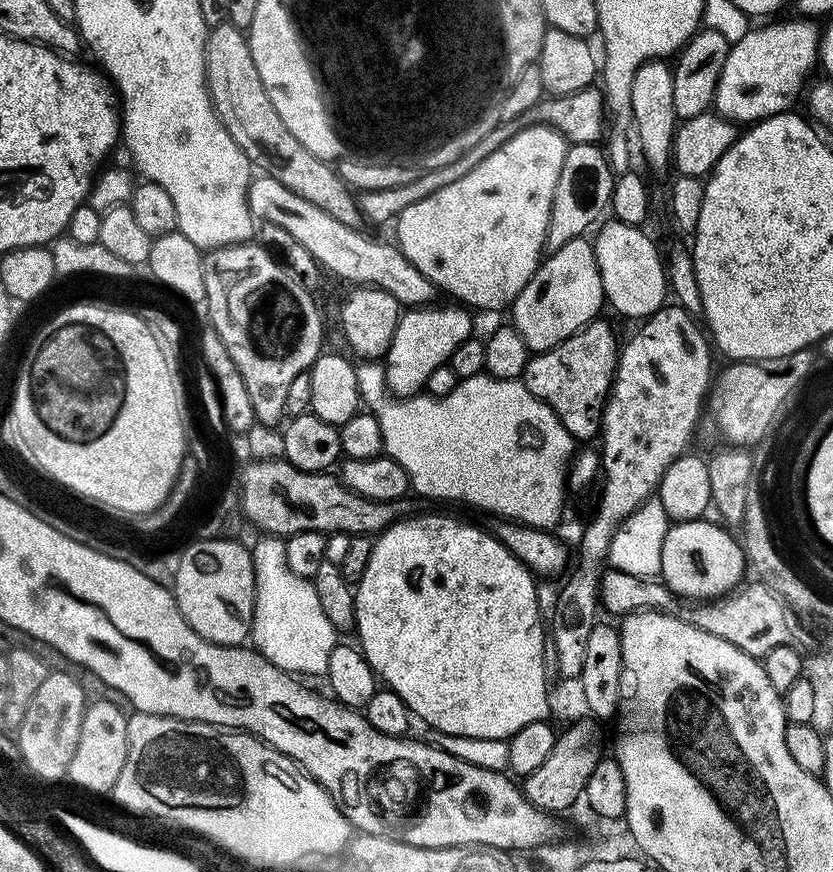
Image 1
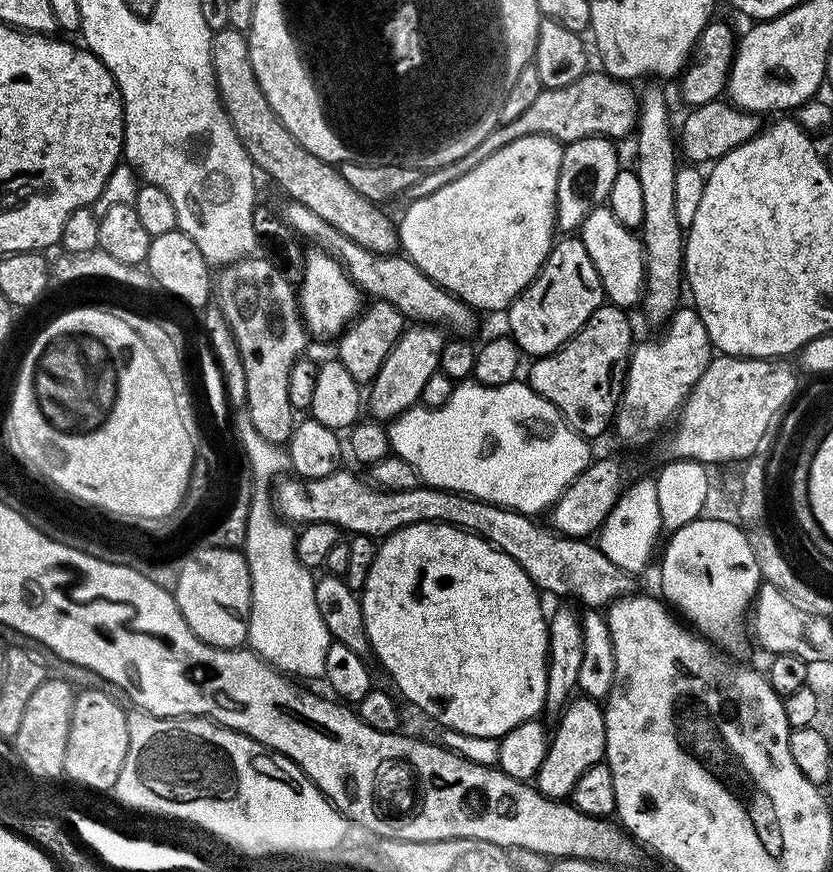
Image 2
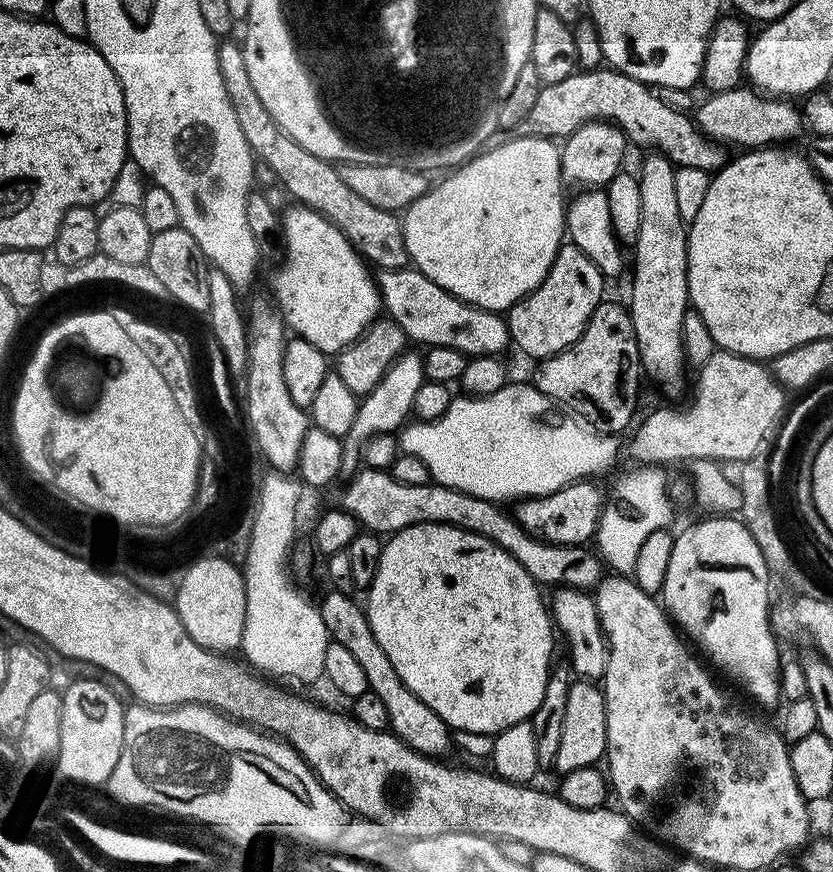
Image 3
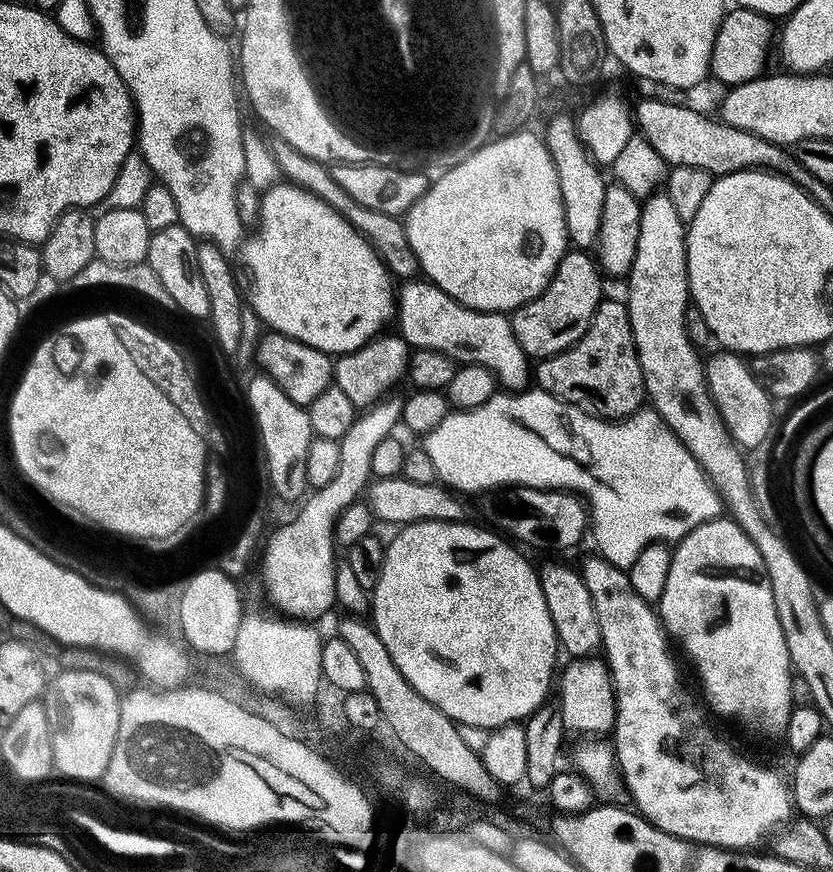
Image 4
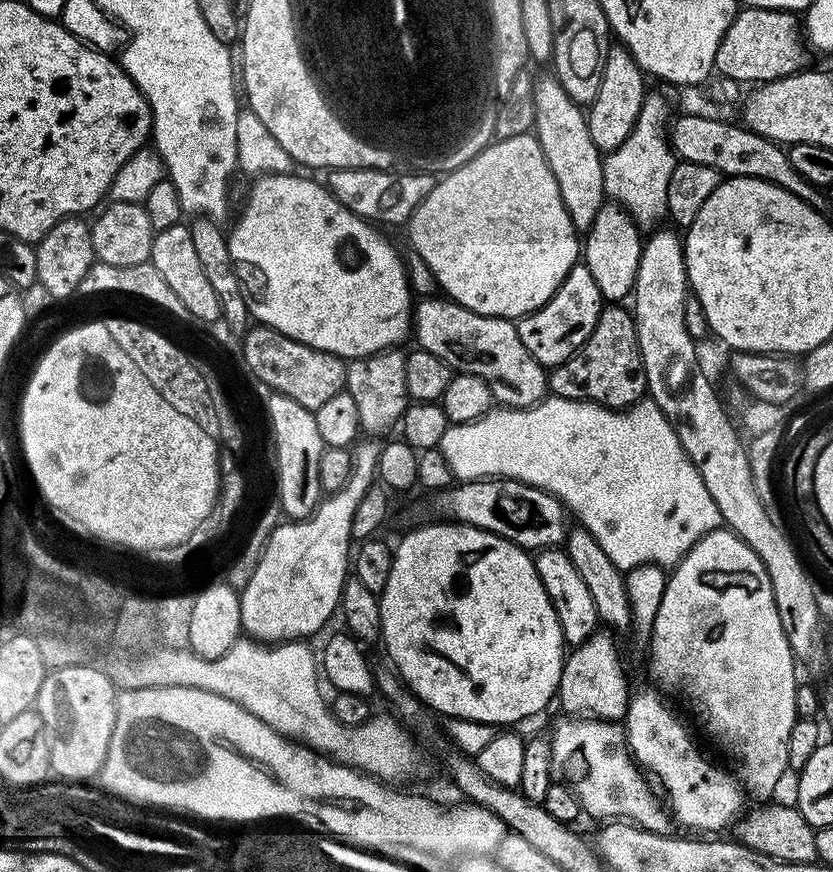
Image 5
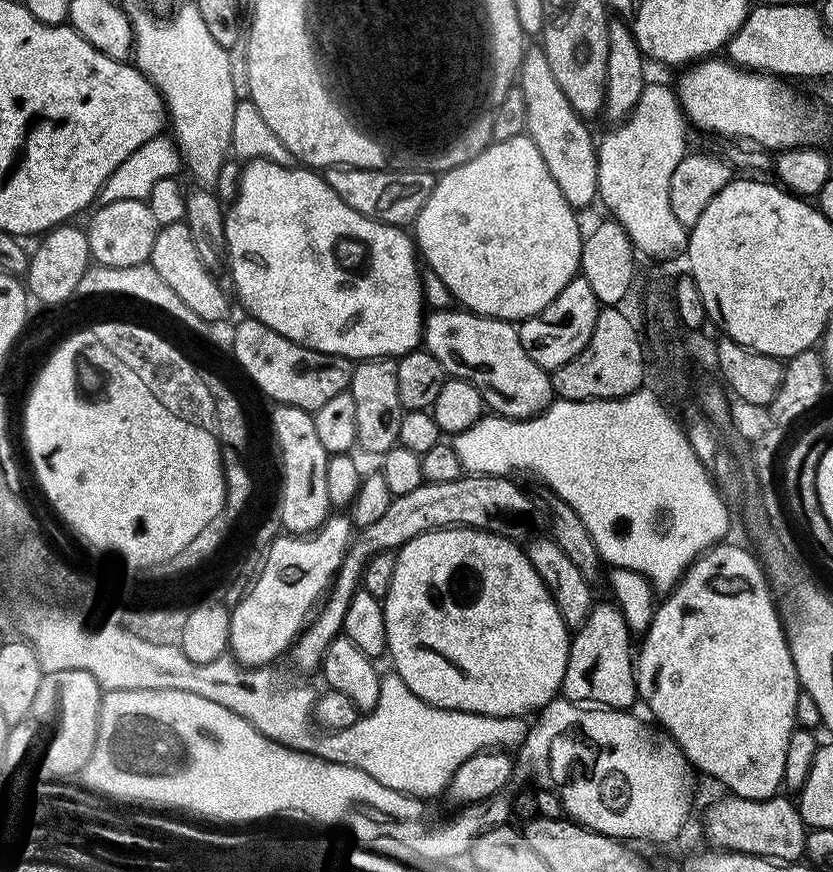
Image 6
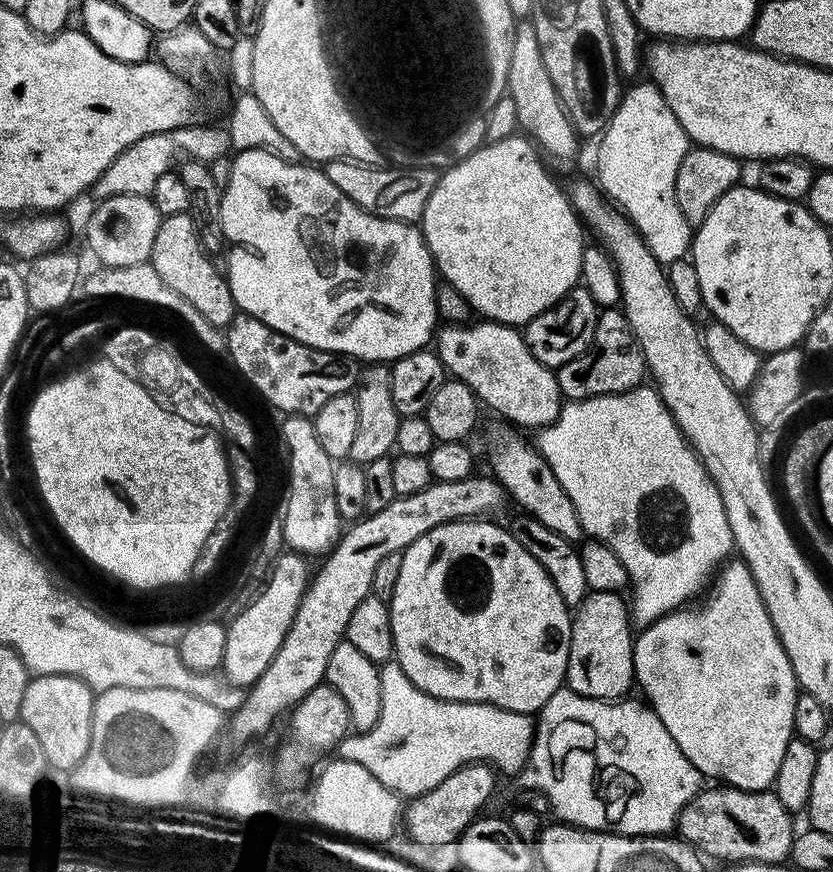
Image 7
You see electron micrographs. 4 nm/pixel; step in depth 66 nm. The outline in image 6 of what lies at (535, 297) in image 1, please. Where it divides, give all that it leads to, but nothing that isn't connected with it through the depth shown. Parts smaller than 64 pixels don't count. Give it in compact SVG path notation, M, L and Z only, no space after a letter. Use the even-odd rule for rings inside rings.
M577 274L569 284L564 287L562 294L550 302L538 314L519 321L516 333L522 342L522 350L538 362L546 370L555 370L566 366L570 358L574 358L590 342L590 334L594 334L594 326L598 322L598 314L602 305L598 298L594 298L594 290L586 278Z

